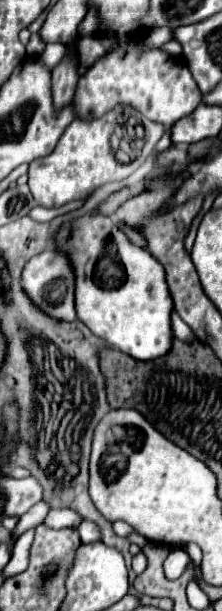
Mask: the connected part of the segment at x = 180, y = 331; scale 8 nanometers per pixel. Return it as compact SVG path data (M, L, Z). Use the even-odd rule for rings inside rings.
M172 311L172 317L170 317L172 321L172 333L178 337L178 339L182 339L182 341L190 341L190 339L194 339L194 333L190 331L190 327L178 317L178 313L176 311Z

